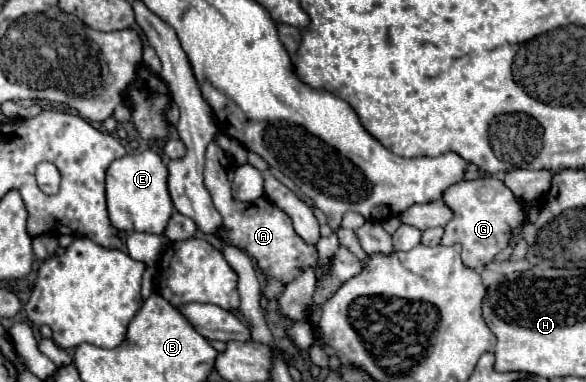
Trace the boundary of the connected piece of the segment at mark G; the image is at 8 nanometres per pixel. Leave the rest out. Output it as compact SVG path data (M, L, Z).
M482 176L472 182L456 182L442 194L444 204L452 210L452 220L444 226L444 236L440 240L442 246L462 246L462 262L468 268L482 270L490 264L498 252L508 246L508 238L512 228L524 222L524 210L514 194L504 186L502 180L492 176Z

